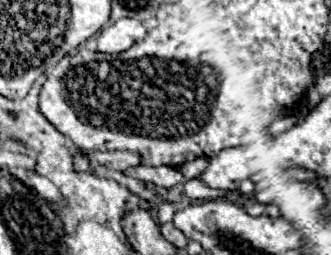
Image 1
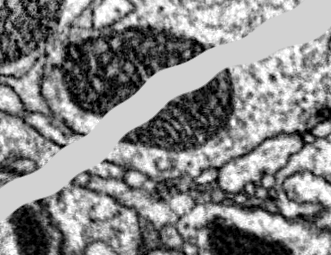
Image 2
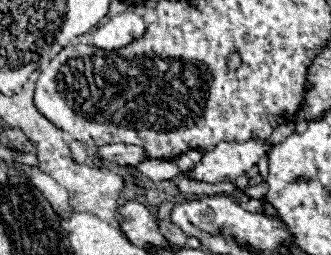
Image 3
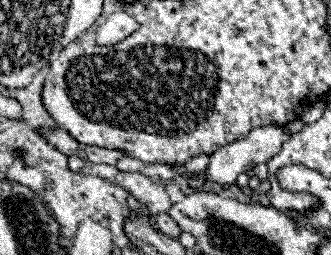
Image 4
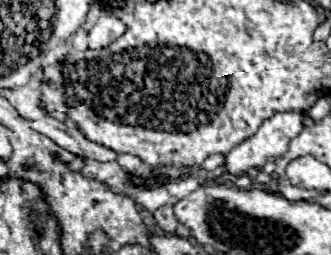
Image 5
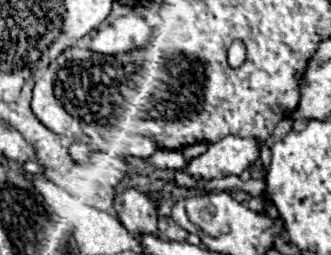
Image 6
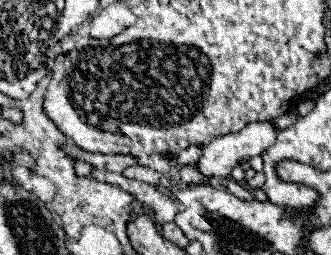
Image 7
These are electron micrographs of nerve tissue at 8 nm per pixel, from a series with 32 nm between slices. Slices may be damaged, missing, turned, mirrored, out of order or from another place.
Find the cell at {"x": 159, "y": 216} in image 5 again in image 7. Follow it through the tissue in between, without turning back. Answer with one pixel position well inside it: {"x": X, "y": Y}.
{"x": 170, "y": 231}

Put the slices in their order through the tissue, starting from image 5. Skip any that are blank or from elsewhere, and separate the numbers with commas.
5, 2, 4, 7, 1, 3, 6

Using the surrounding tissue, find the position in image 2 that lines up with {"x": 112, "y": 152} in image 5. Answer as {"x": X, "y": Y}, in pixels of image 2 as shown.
{"x": 114, "y": 167}

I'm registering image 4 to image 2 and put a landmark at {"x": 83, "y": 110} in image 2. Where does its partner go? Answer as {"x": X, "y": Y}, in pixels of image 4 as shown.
{"x": 87, "y": 118}

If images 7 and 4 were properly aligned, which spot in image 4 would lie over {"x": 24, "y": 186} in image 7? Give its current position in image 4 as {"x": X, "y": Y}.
{"x": 19, "y": 179}

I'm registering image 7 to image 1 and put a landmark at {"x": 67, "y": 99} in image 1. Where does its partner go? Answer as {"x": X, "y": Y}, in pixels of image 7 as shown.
{"x": 69, "y": 100}

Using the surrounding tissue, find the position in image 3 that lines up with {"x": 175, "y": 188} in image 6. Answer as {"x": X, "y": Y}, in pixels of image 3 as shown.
{"x": 171, "y": 195}

